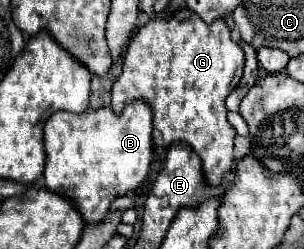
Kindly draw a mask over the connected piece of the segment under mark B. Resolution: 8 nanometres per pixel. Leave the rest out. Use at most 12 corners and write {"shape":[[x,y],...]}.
{"shape":[[133,100],[45,124],[45,186],[85,222],[137,190],[151,106]]}

